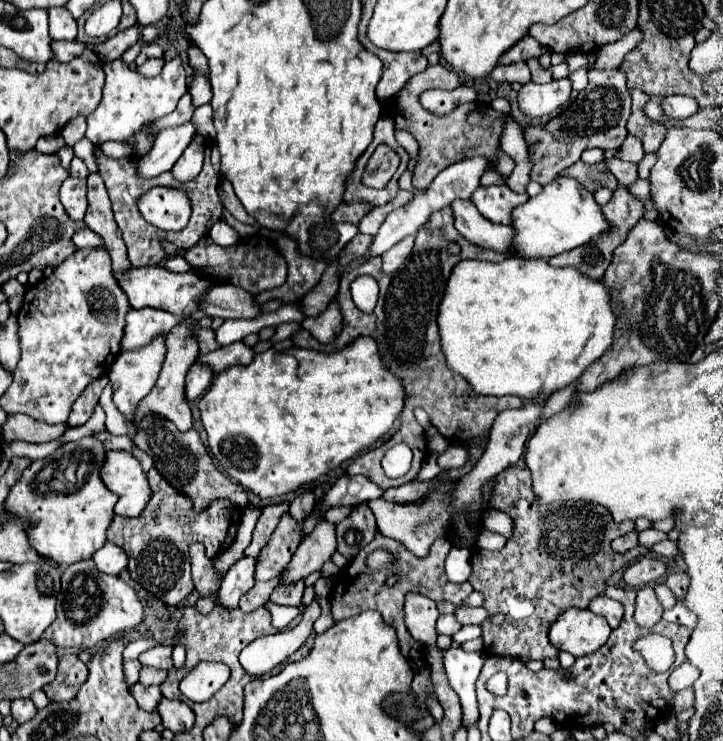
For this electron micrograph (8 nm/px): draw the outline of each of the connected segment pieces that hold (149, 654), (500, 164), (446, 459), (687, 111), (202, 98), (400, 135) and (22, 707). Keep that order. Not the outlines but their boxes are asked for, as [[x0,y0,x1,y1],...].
[[139,645,173,669],[497,151,515,181],[437,445,469,469],[661,95,699,119],[189,75,211,107],[395,131,419,159],[11,699,37,723]]

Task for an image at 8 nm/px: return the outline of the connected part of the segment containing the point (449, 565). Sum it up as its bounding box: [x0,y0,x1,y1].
[445,547,471,583]

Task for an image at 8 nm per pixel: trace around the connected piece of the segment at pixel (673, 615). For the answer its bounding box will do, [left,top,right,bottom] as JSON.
[663,599,697,629]

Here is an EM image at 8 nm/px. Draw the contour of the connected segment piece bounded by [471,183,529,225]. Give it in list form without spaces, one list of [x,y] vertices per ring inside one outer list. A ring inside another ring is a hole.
[[[505,183],[503,185],[491,185],[491,187],[479,187],[471,201],[475,203],[475,207],[479,209],[479,213],[493,221],[493,223],[503,223],[503,225],[511,225],[513,223],[513,209],[521,203],[525,203],[529,197],[527,195],[519,195],[513,193]]]

